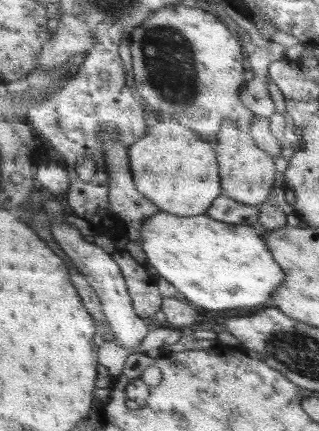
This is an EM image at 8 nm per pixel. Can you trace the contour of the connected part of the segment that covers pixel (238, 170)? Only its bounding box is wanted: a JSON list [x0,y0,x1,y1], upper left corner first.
[216,120,278,205]

